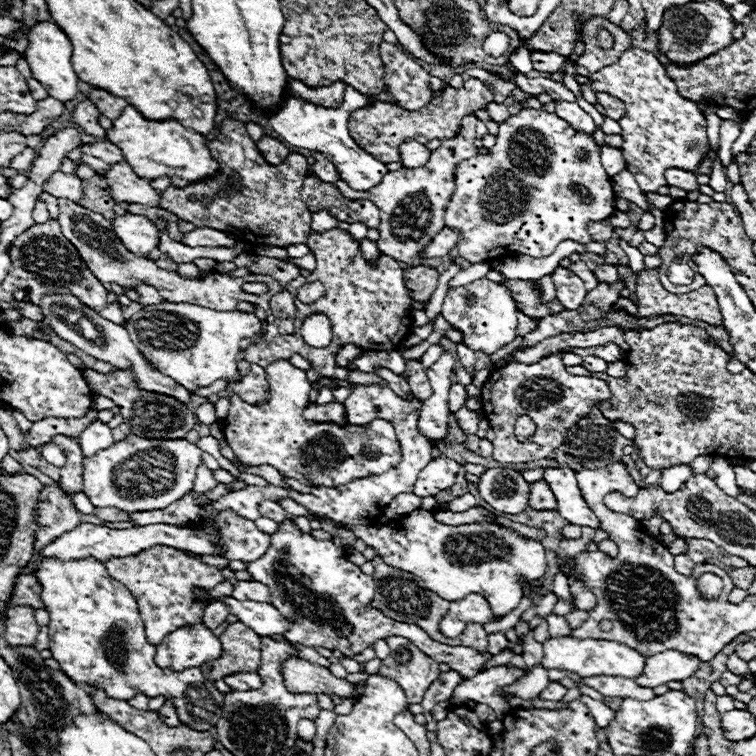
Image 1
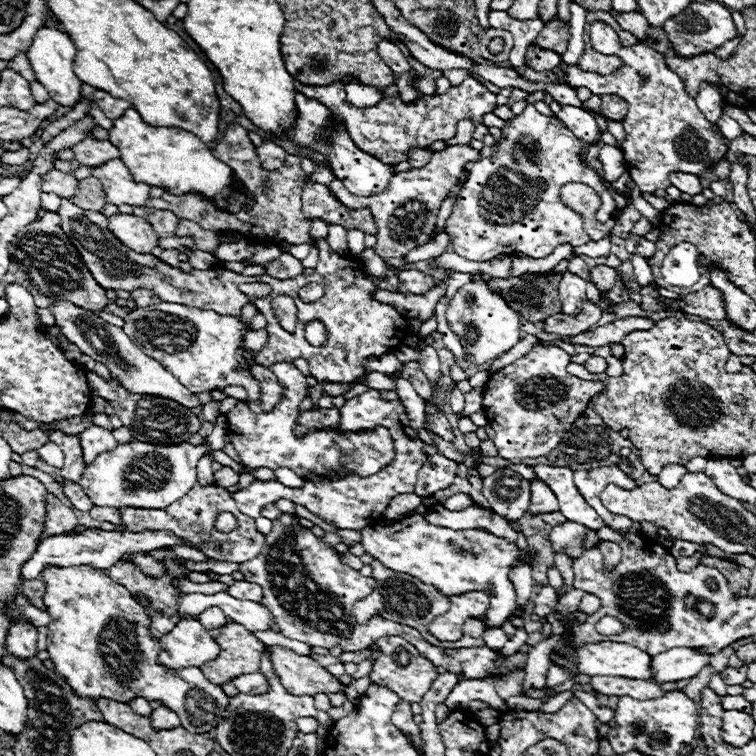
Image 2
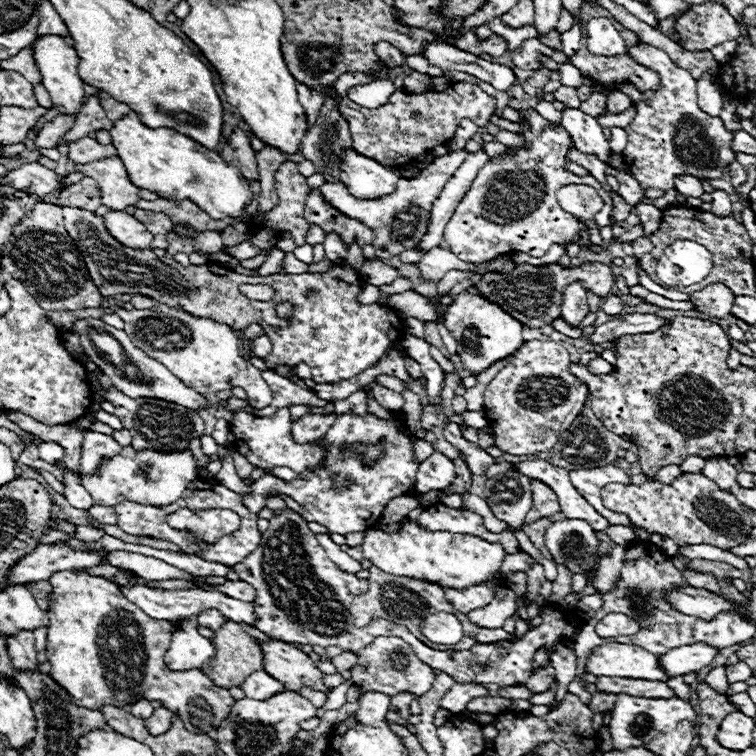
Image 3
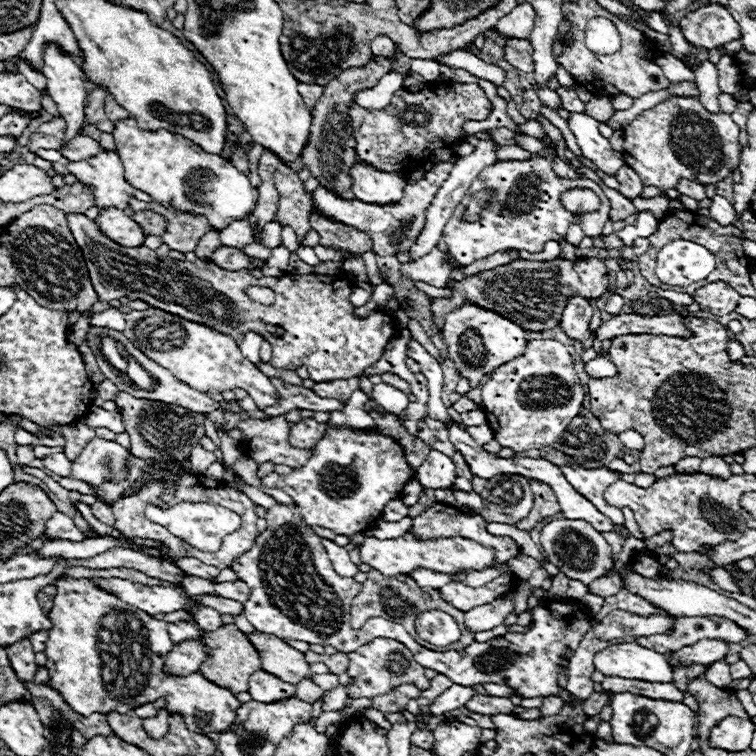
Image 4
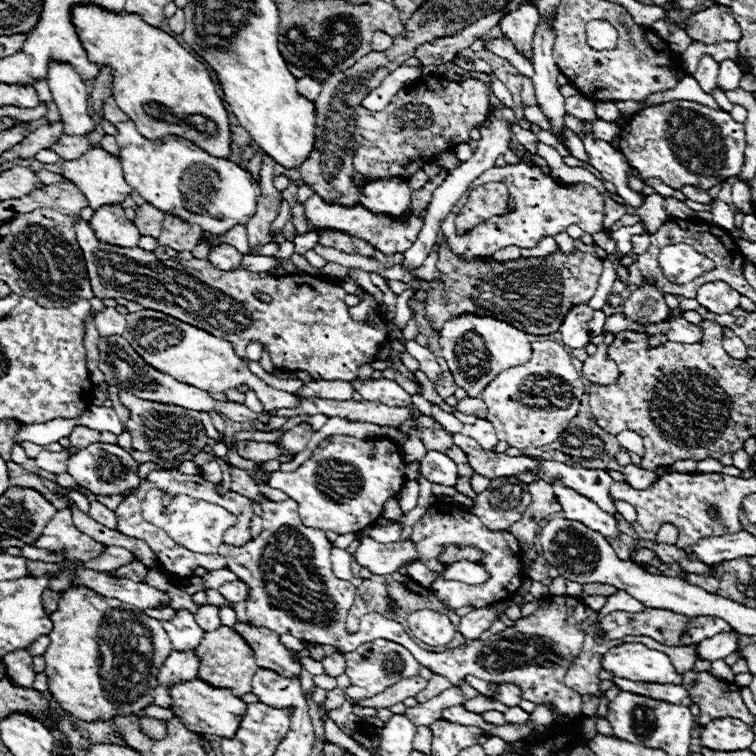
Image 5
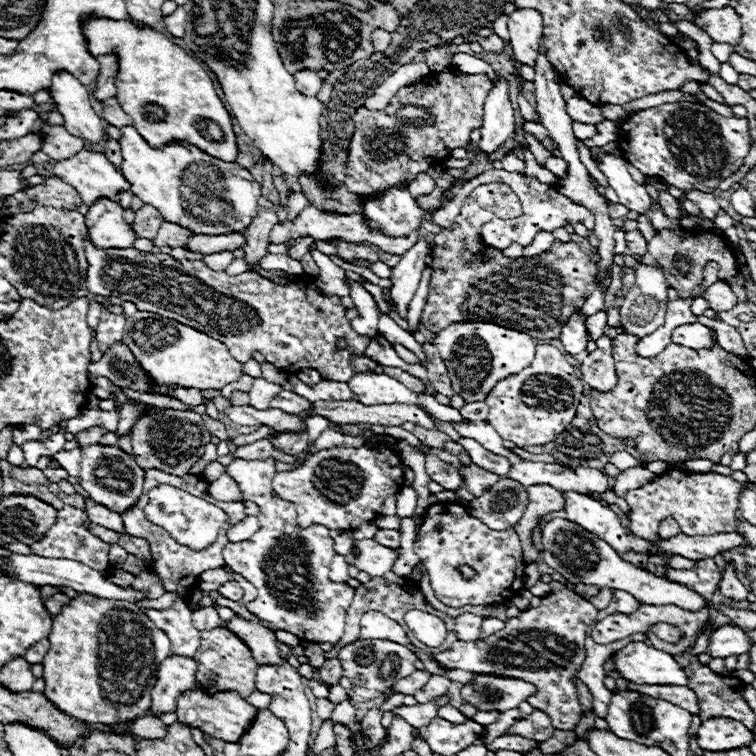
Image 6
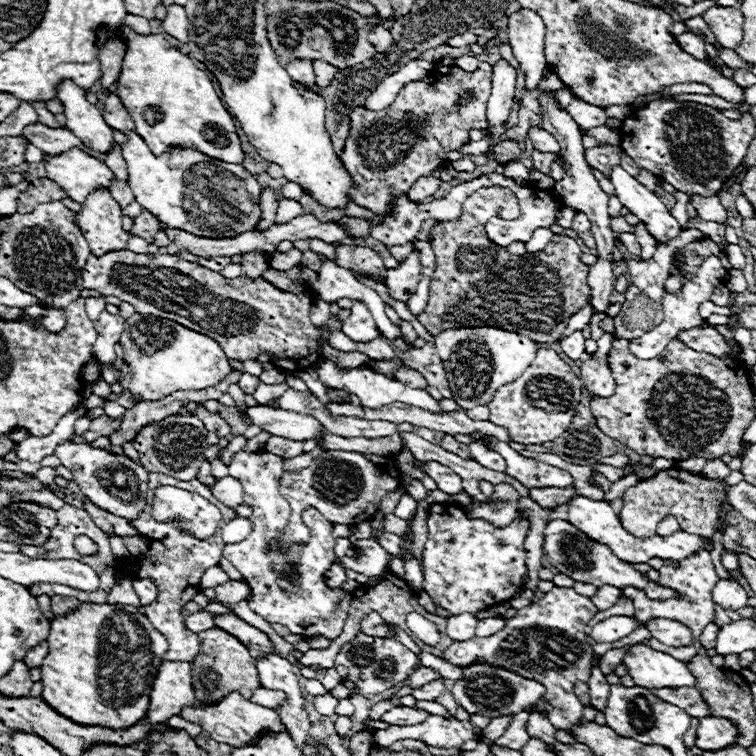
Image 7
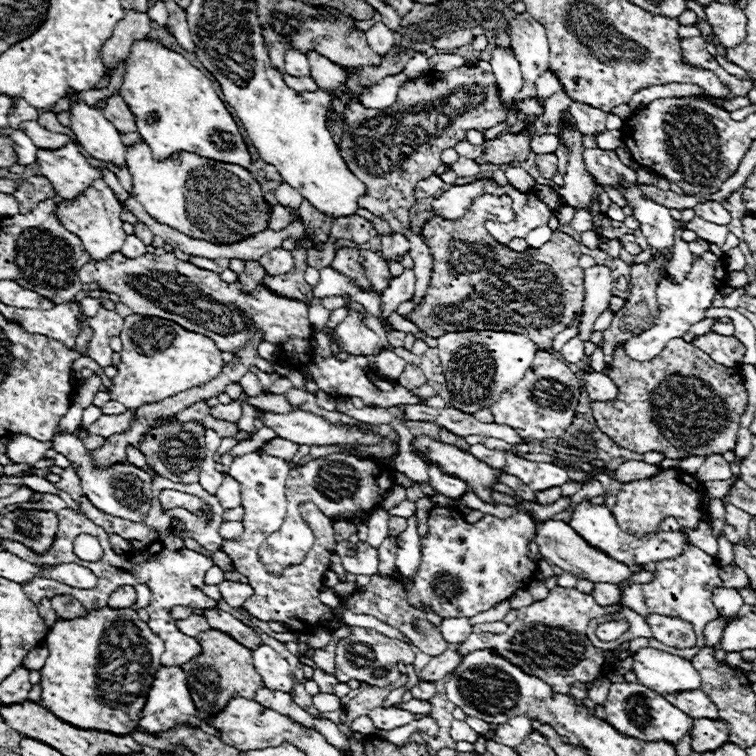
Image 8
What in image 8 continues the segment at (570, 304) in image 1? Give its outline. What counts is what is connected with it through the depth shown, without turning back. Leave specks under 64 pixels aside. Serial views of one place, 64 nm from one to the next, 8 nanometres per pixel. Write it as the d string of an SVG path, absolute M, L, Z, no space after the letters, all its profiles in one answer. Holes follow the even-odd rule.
M576 336L572 338L568 344L562 346L562 358L568 362L568 364L578 364L582 358L584 358L584 342Z

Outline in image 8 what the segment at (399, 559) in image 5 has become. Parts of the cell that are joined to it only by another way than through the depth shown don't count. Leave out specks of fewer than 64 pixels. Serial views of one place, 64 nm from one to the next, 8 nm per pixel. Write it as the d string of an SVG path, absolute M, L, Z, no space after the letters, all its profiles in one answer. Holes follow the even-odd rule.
M358 542L348 556L342 556L342 566L350 574L374 576L378 572L378 550L366 542Z

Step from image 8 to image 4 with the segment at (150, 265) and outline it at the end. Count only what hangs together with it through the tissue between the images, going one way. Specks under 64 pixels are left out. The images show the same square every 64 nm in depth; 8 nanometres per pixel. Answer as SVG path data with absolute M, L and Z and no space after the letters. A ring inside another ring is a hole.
M68 214L68 224L70 224L72 234L74 234L74 238L82 250L82 256L86 260L88 274L90 274L90 280L96 288L98 300L110 302L110 300L118 300L122 296L126 296L130 300L142 300L142 302L150 304L152 308L166 310L170 314L182 316L186 320L192 320L192 322L204 324L208 328L214 328L222 334L228 334L236 340L236 344L240 344L240 340L244 340L246 332L256 332L264 340L268 340L272 346L270 366L288 368L288 370L296 370L300 366L306 366L308 374L314 382L348 380L348 378L358 376L368 366L372 366L374 362L380 360L386 344L398 332L394 320L386 312L374 310L366 318L360 318L360 320L354 318L354 306L348 302L352 286L350 286L350 280L346 274L336 274L336 276L286 274L278 276L278 278L272 278L272 276L254 278L250 274L250 270L230 272L230 270L218 268L210 260L196 260L196 262L170 260L170 264L168 264L166 260L164 262L158 260L156 252L150 248L144 248L144 246L124 248L124 246L104 238L104 234L96 228L96 222L86 218L84 214ZM248 286L270 288L276 296L276 302L270 306L264 306L264 304L250 300L246 294Z

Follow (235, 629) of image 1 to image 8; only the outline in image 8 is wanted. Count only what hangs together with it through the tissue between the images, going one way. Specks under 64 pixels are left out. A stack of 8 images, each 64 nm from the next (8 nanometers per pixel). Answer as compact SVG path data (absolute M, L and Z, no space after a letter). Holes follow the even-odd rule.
M220 630L200 632L196 640L202 646L202 652L194 656L192 660L188 660L186 664L182 664L182 670L186 674L190 698L198 710L198 716L206 718L206 716L214 716L222 712L228 700L232 700L234 696L254 700L256 692L264 688L264 682L260 680L258 672L252 666L252 652Z

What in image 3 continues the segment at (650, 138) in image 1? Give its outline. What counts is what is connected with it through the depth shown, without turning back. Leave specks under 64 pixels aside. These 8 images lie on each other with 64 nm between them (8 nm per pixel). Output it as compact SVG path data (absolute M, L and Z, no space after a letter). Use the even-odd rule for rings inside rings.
M592 18L586 24L586 44L594 54L624 54L624 42L608 18ZM640 44L636 48L630 48L630 56L648 68L658 72L660 76L660 90L656 92L636 92L636 88L624 84L624 86L608 86L602 88L582 76L574 66L570 64L558 64L560 82L564 86L590 86L594 92L610 94L614 90L624 92L632 104L638 108L636 118L624 128L628 134L628 144L622 152L626 168L636 176L636 180L644 188L658 188L658 190L670 190L674 188L676 176L696 176L700 180L714 180L722 178L724 170L736 160L736 154L732 150L734 132L726 130L722 118L712 118L706 112L700 110L696 102L696 80L690 73L676 64L662 50L648 44Z

